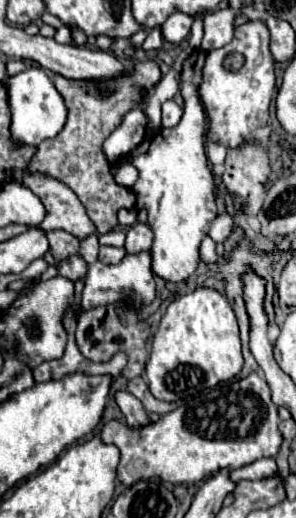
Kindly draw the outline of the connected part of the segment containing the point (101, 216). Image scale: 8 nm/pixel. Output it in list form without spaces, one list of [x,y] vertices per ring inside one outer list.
[[[154,61],[138,63],[136,69],[128,75],[122,75],[112,81],[100,83],[94,81],[72,81],[62,75],[54,75],[54,85],[58,93],[66,99],[68,121],[66,127],[56,135],[56,139],[46,139],[38,145],[38,153],[30,161],[30,171],[42,171],[62,183],[66,183],[86,207],[88,217],[100,233],[108,233],[118,227],[118,209],[134,209],[136,195],[132,189],[118,187],[110,173],[110,161],[106,159],[102,145],[108,135],[118,127],[122,115],[134,109],[138,103],[138,87],[142,91],[152,89],[160,81],[160,69]]]

